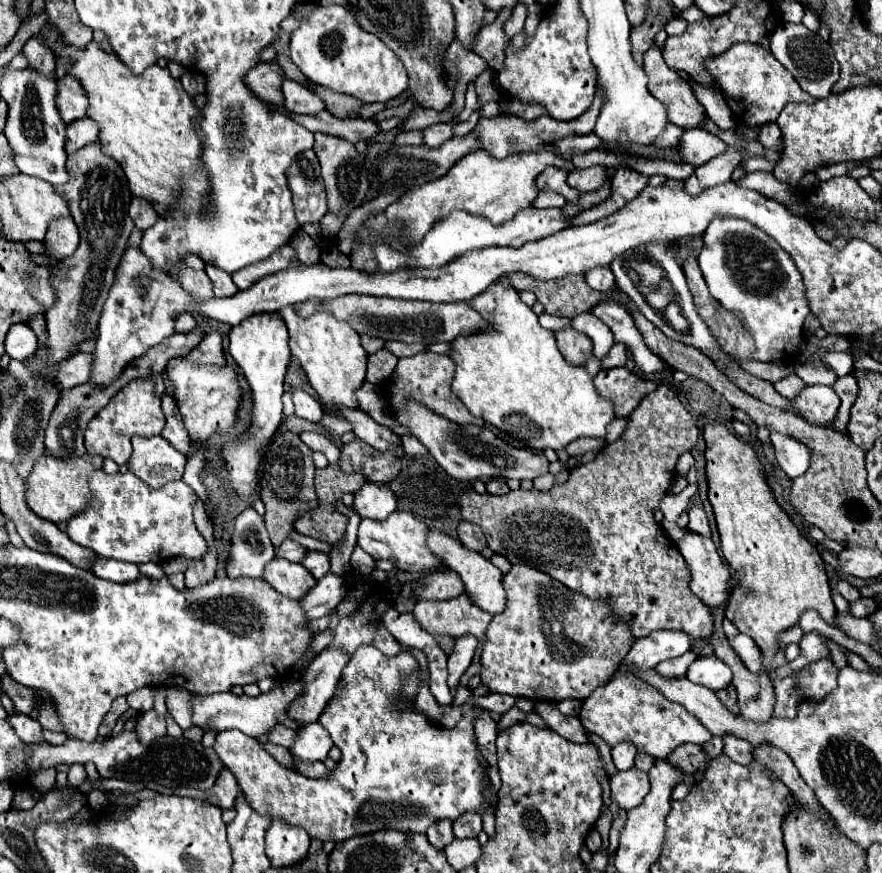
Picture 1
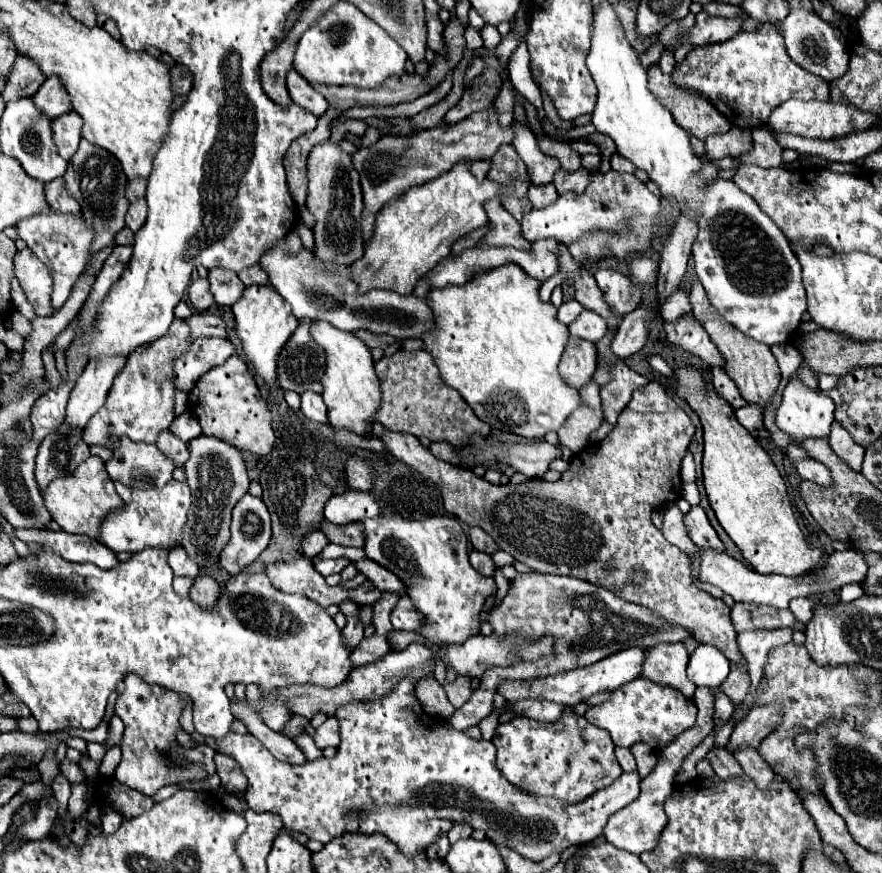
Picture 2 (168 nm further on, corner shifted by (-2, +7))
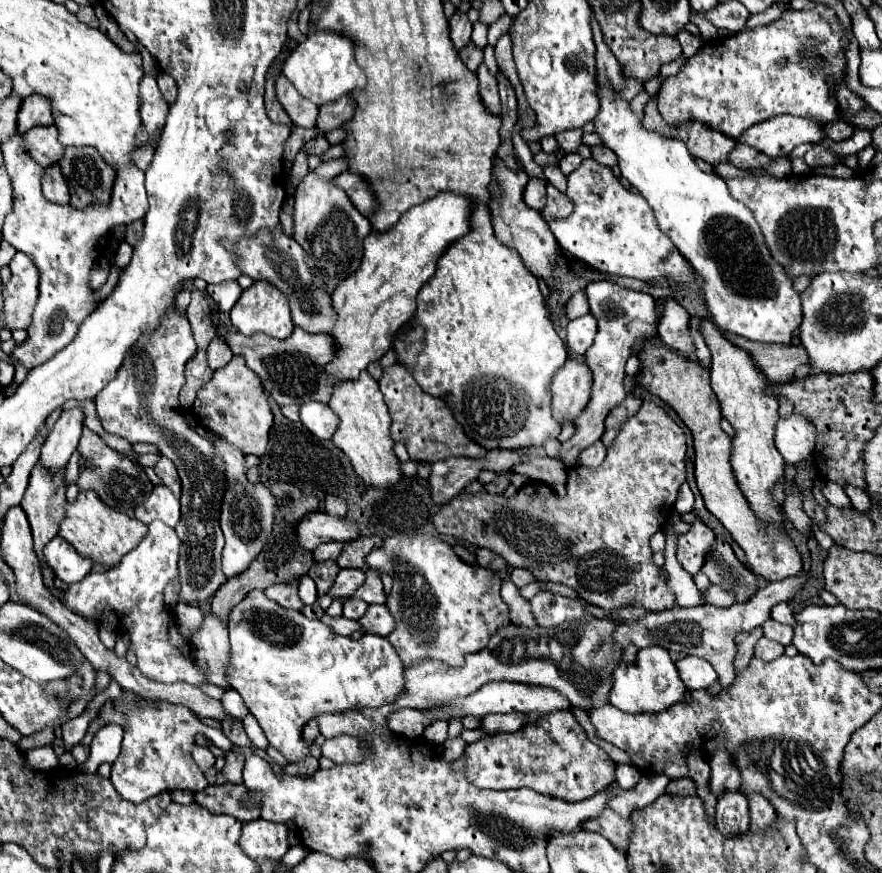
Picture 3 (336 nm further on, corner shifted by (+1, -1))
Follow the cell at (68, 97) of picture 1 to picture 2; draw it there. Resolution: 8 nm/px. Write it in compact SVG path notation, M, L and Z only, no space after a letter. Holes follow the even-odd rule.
M50 76L44 80L40 90L32 96L38 110L42 110L48 118L58 118L66 112L70 112L70 96L60 86L60 80L56 76Z

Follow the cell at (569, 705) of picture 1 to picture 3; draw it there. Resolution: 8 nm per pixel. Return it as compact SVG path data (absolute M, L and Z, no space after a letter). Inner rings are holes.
M649 646L637 652L635 662L625 664L621 662L613 672L613 684L609 692L609 702L629 714L635 712L659 712L667 710L671 704L677 704L683 700L687 688L681 682L681 676L677 672L675 662L671 660L669 652L659 646Z

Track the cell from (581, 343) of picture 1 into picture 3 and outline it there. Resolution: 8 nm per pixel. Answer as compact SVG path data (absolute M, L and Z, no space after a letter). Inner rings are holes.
M569 358L559 372L555 372L551 382L553 392L553 416L557 422L575 420L591 394L591 370L583 360Z

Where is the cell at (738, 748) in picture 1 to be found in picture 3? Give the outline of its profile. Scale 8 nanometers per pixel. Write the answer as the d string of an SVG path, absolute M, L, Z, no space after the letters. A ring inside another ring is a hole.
M755 792L755 796L749 796L749 814L751 814L751 830L765 830L771 820L775 820L775 808L771 806L771 802L767 802L767 798L759 796Z

